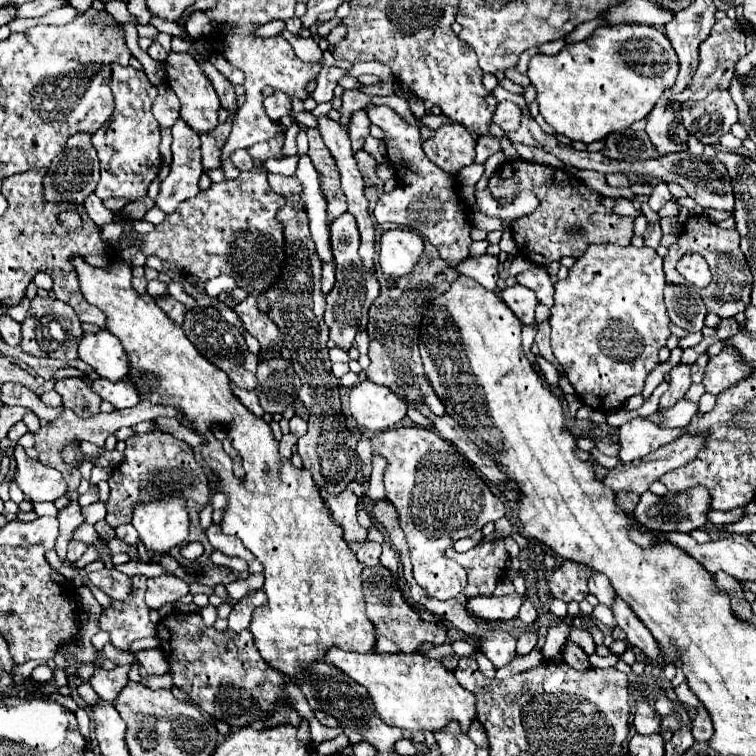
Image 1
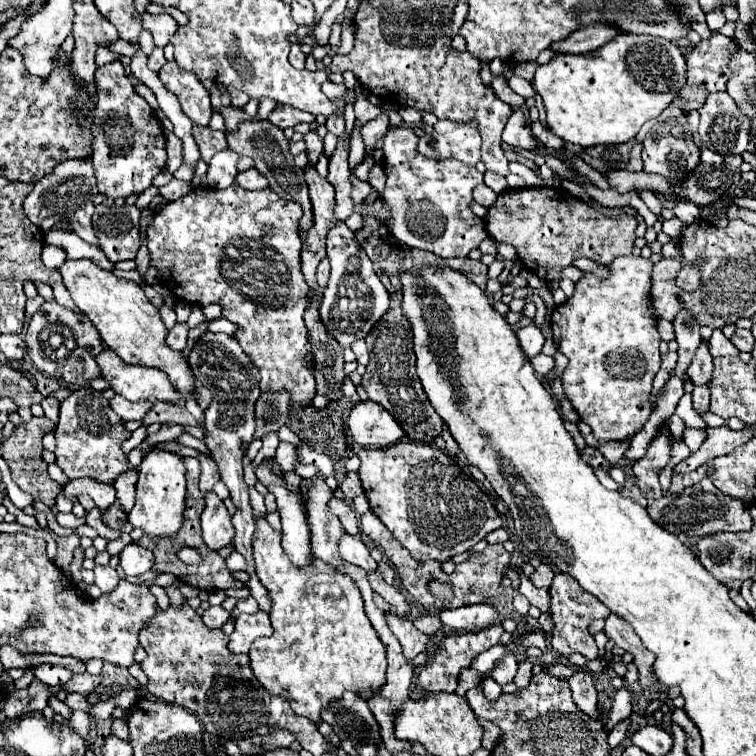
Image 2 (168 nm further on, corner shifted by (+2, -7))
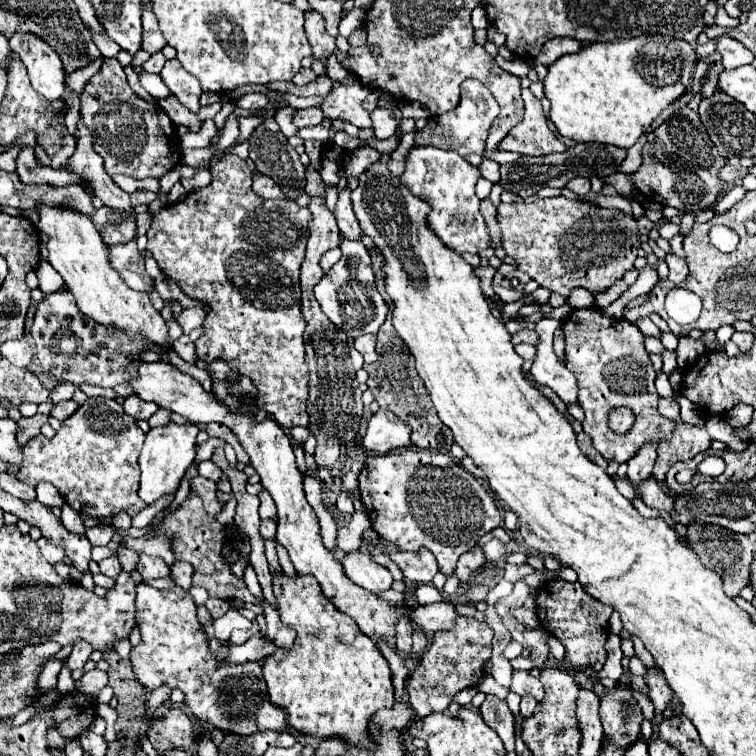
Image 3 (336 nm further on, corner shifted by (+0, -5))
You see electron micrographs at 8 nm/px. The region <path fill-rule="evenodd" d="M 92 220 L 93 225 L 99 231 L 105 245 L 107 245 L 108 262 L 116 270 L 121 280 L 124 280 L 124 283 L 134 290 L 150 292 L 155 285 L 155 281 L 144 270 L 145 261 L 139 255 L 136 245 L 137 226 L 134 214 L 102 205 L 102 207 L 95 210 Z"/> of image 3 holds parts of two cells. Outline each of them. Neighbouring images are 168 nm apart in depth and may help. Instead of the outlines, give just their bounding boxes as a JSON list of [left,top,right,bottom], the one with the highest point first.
[[92,205,137,246],[107,240,155,292]]

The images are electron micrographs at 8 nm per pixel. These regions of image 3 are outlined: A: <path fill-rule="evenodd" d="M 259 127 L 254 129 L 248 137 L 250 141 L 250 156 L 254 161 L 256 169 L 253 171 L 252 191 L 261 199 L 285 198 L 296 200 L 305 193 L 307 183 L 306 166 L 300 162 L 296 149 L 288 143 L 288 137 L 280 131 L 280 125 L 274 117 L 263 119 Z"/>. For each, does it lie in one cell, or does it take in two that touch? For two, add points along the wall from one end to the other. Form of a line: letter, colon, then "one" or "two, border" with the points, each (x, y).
A: two, border (254, 170), (269, 176), (279, 186), (279, 189), (285, 196)

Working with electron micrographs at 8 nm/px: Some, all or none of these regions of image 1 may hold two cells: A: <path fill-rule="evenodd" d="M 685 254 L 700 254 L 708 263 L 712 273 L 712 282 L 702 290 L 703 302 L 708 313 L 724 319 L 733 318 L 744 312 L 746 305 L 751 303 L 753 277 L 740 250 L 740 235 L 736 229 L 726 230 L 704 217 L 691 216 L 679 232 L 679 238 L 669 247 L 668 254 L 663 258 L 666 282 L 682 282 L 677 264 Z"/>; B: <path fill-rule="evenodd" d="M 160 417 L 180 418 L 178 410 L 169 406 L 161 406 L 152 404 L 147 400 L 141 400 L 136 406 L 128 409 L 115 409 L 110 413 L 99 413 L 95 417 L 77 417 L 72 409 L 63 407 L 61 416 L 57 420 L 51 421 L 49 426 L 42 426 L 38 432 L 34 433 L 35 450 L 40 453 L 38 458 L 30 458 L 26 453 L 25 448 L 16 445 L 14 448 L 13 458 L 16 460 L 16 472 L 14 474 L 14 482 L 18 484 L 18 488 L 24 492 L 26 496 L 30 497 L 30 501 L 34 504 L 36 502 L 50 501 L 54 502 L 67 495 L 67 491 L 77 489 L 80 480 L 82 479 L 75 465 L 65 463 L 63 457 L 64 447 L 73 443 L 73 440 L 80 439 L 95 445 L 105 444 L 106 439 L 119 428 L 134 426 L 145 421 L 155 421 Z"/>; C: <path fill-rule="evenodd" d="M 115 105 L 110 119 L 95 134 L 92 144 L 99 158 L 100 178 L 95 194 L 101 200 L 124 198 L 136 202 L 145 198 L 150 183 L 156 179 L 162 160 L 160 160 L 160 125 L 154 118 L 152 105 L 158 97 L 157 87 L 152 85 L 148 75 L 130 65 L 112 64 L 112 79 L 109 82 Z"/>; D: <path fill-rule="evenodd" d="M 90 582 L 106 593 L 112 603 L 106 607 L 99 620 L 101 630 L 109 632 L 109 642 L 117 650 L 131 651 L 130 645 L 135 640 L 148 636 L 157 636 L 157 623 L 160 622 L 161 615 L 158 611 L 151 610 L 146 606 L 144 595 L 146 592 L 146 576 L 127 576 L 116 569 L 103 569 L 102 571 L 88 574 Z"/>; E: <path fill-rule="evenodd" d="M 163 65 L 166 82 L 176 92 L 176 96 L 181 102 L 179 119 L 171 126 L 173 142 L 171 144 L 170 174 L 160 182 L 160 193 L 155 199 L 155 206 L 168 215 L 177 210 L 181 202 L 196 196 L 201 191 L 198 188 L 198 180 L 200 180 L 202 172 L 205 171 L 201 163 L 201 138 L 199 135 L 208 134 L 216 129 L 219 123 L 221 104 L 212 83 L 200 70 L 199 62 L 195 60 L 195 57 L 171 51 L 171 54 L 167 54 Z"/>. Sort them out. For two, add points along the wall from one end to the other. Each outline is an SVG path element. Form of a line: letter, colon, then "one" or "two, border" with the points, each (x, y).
A: one
B: two, border (36, 459), (57, 469), (66, 483), (67, 490)
C: one
D: two, border (131, 577), (131, 593), (128, 597), (123, 600), (112, 600)
E: two, border (179, 119), (181, 118), (198, 135)

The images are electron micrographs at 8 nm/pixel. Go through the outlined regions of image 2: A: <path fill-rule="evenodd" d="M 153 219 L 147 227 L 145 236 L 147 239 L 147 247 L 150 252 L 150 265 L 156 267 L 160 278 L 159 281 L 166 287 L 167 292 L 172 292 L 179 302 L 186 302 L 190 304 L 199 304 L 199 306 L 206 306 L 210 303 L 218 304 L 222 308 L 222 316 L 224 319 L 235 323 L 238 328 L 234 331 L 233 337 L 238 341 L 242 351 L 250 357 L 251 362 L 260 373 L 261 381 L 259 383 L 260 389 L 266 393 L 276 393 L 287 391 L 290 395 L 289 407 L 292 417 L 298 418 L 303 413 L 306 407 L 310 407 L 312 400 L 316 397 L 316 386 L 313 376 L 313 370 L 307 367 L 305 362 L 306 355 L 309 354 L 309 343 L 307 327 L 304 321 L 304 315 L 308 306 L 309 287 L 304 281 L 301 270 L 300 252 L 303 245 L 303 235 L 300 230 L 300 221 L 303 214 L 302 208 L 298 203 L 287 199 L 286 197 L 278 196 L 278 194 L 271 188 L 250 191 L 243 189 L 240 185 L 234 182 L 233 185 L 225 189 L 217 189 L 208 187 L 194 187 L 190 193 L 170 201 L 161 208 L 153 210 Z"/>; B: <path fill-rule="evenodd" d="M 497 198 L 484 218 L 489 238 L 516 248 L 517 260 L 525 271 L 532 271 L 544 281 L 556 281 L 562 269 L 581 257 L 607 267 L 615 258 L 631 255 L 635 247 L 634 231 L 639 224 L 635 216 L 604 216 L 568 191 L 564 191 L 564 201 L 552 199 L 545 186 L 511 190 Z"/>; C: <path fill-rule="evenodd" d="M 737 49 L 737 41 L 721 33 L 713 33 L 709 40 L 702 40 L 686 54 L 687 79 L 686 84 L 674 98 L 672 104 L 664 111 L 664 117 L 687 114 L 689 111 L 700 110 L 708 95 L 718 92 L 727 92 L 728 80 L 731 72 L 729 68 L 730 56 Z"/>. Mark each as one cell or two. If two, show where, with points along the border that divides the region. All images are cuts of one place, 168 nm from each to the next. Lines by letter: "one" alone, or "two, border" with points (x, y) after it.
A: one
B: one
C: one

